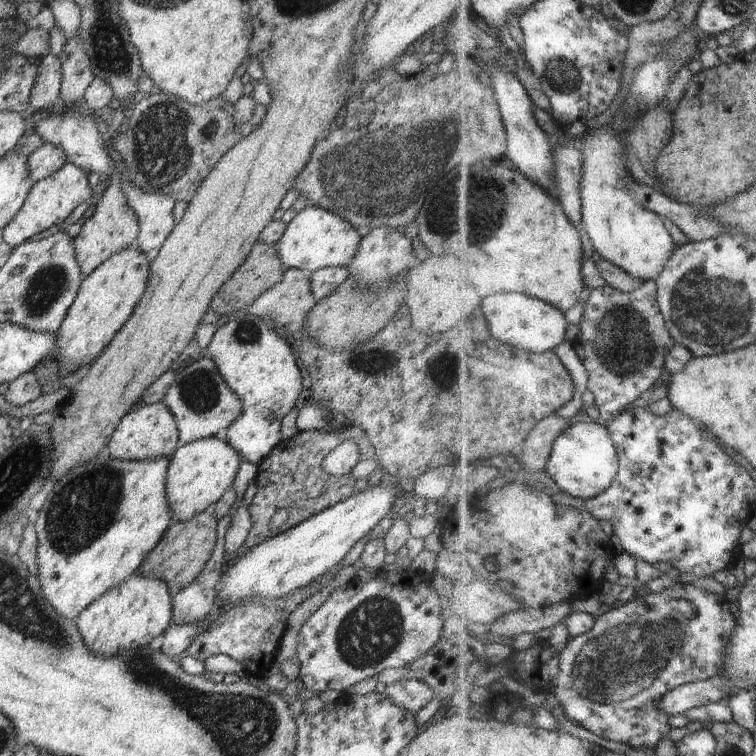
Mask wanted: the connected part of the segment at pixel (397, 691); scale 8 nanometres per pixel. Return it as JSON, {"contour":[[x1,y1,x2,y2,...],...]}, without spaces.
{"contour":[[402,679,386,685,385,693,396,706,416,714,435,697,431,686,423,680]]}

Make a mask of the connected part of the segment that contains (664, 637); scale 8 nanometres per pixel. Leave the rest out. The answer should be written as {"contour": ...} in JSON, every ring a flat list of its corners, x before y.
{"contour":[[677,580,674,586,664,589,659,593,646,593,646,595,638,596,633,601,626,602,622,606,618,606,608,613,604,614,602,618,597,617,598,622,596,626,604,626,604,634,600,636,578,636,578,638,570,639,566,648,563,650,562,660,560,664,560,676,556,682,556,689,554,690,556,698,560,701,559,712,562,718,569,719,571,722,578,722,582,727,591,730,598,736,615,740,616,742,625,742,626,744,635,748,656,748,660,744,662,738,670,736,670,716,666,712,660,710,660,700,668,694,674,692,677,688,683,687,696,681,705,681,708,678,714,678,718,675,724,675,726,668,728,668,728,650,733,644,734,632,737,628,737,617,732,612,730,606,730,599,726,594,714,594,708,590,698,588,694,583,684,583]]}

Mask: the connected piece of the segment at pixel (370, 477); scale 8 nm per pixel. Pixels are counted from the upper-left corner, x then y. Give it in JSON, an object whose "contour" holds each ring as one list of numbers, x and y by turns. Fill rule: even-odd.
{"contour":[[355,425,331,432,325,432,322,429,300,431,289,440,282,440,281,444,272,448,268,456,258,465,258,474,255,477,258,492,252,498,252,504,247,507,252,520,252,529,246,538,245,545,251,550,274,536,290,531,322,510,379,484,384,475,384,469,375,457,375,452,367,440,366,432],[347,439,359,444,363,451,362,462,345,476,338,477,327,474,322,467,324,458],[283,507,289,509,288,520,279,528,271,528,269,523,272,516,276,510]]}

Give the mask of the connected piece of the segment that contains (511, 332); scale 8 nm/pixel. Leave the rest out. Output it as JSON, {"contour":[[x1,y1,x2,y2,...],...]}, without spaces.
{"contour":[[502,292,498,296,490,296,484,302,484,310,492,322,494,334,518,348,537,353,556,351,568,338,570,322,566,314,556,305,550,304,541,298,520,292]]}

